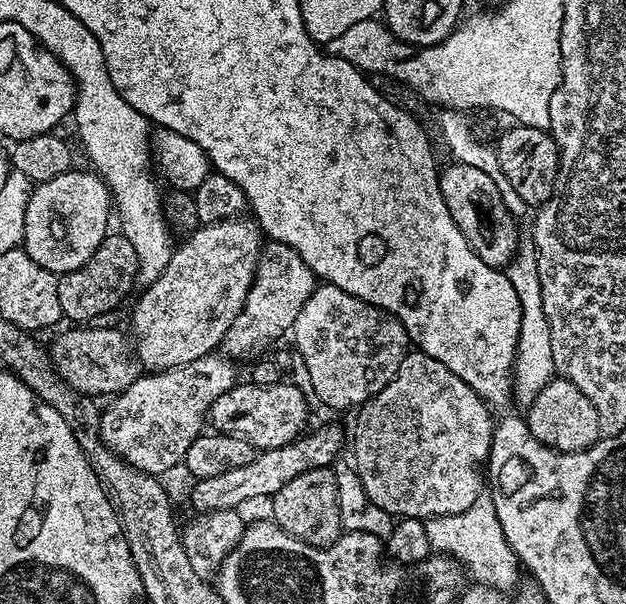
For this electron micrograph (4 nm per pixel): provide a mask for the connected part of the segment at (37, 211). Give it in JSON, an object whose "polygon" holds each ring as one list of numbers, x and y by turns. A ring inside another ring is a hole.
{"polygon":[[67,170,58,177,37,183,26,206,23,249,46,270,63,274,78,270,109,235,109,188,95,171]]}

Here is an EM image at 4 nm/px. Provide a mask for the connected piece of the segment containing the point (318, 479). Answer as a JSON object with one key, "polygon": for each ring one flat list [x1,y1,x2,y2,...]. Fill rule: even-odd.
{"polygon":[[331,467,308,469,290,482,282,484,276,494,271,497,271,519,286,534,298,538,316,548,327,548,342,535,342,525,339,512,338,486]]}

